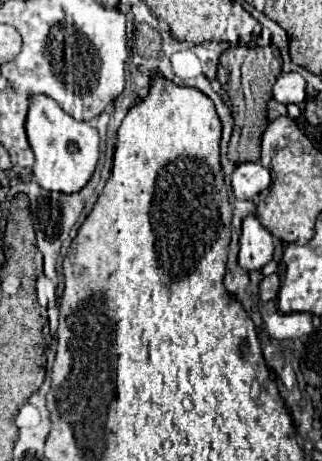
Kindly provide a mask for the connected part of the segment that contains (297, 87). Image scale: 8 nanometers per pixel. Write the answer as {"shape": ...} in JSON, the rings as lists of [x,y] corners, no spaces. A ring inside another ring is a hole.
{"shape":[[[284,73],[274,83],[274,99],[278,103],[290,105],[290,103],[302,103],[306,97],[306,81],[298,73]]]}

